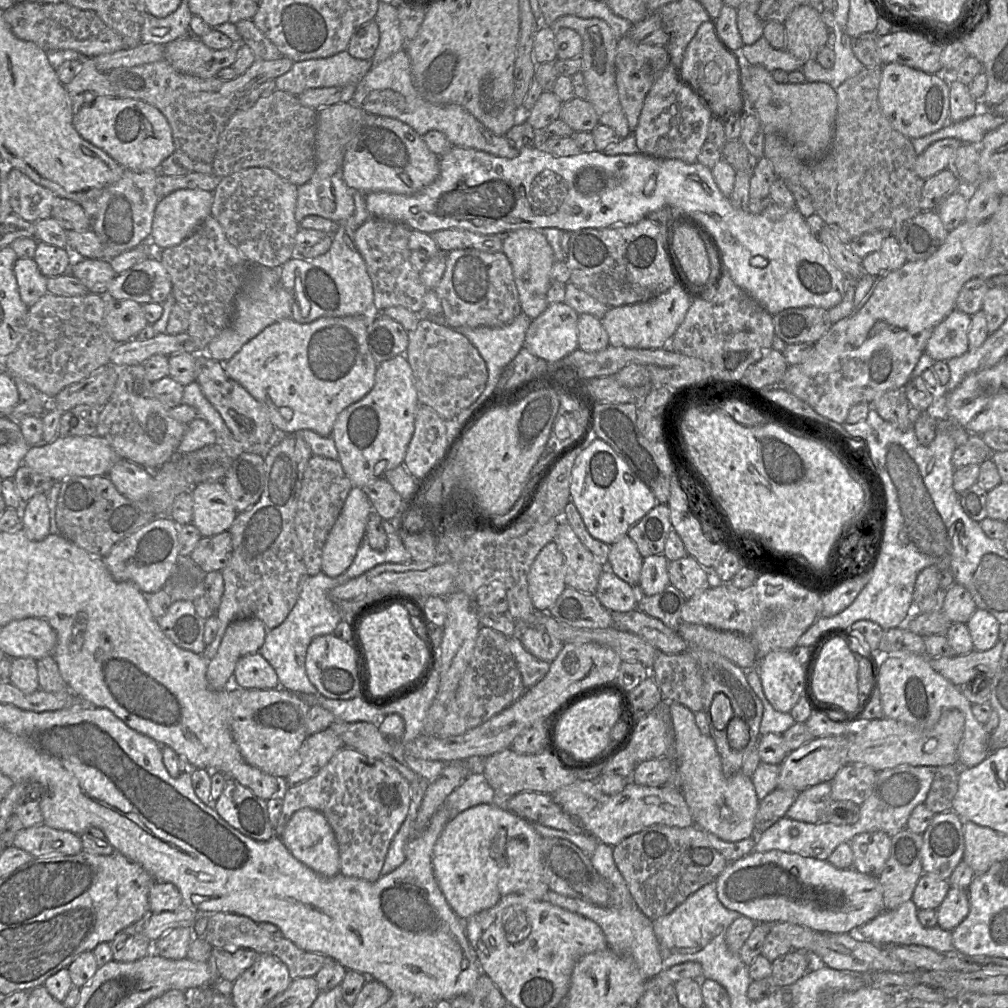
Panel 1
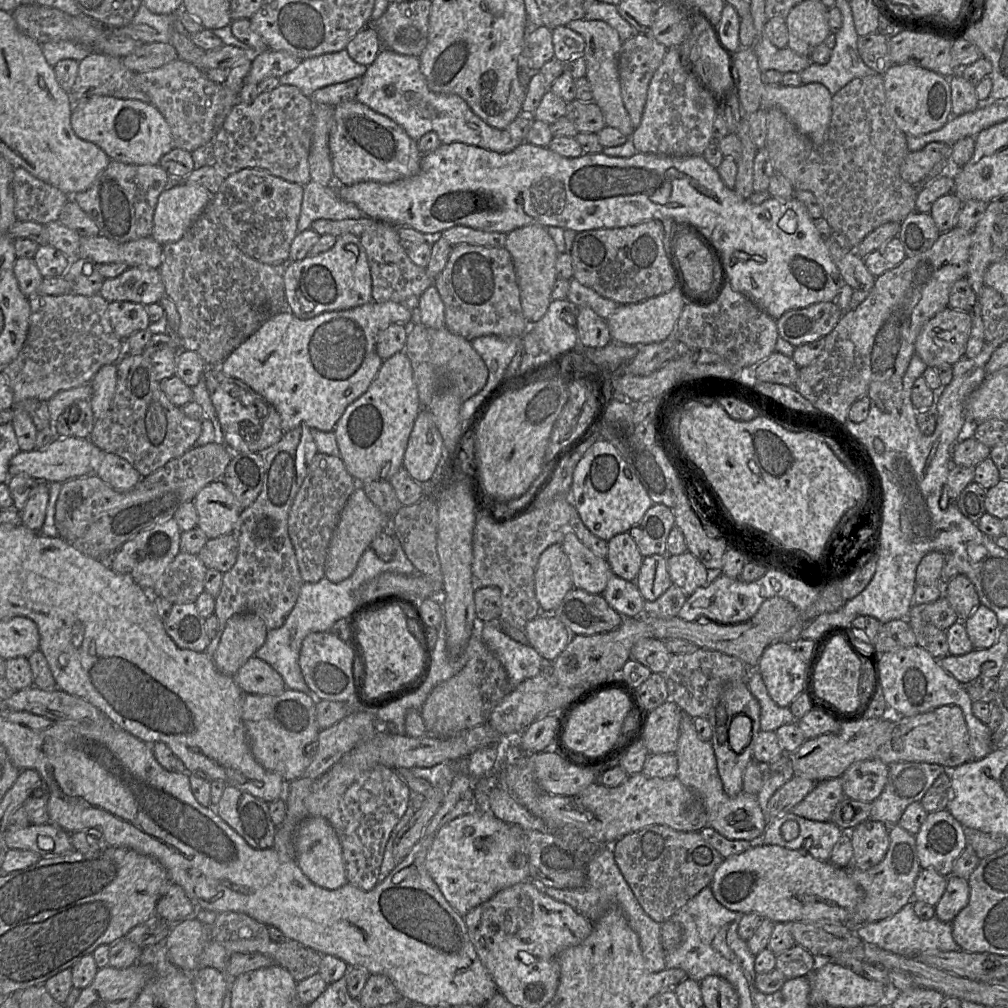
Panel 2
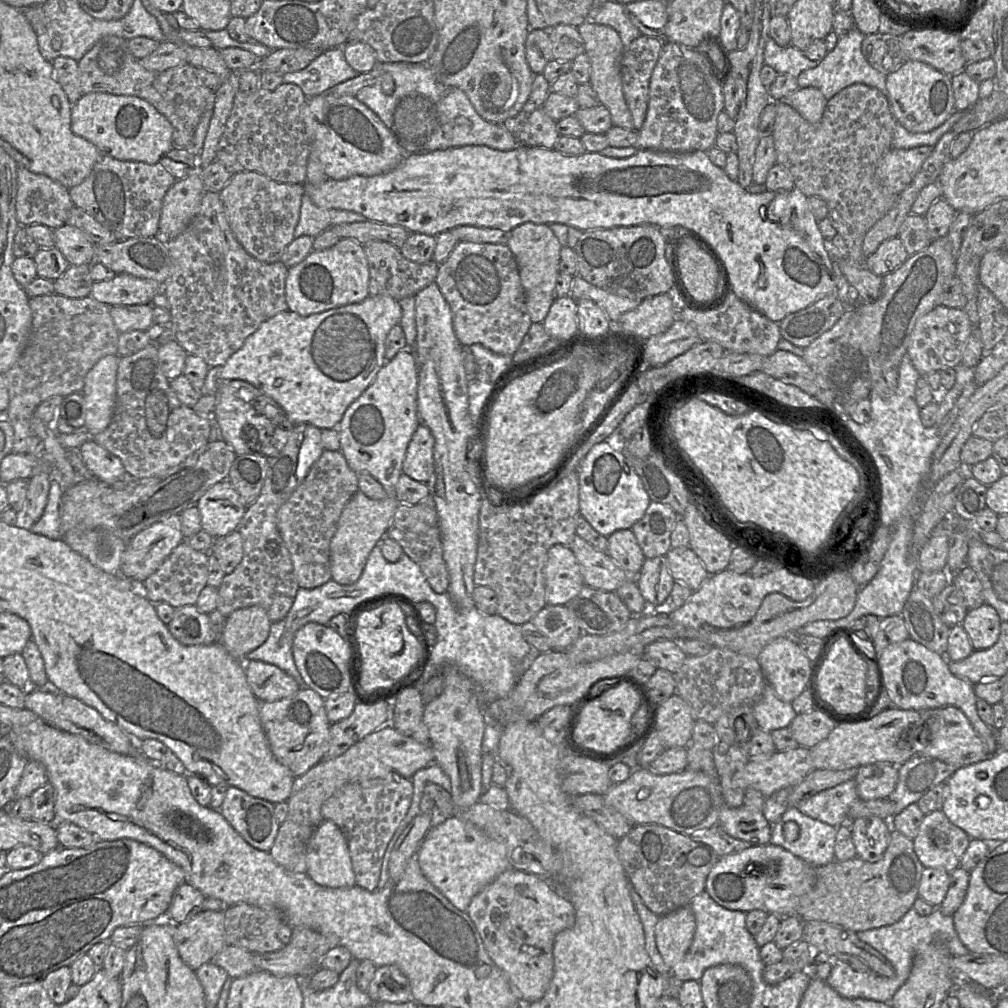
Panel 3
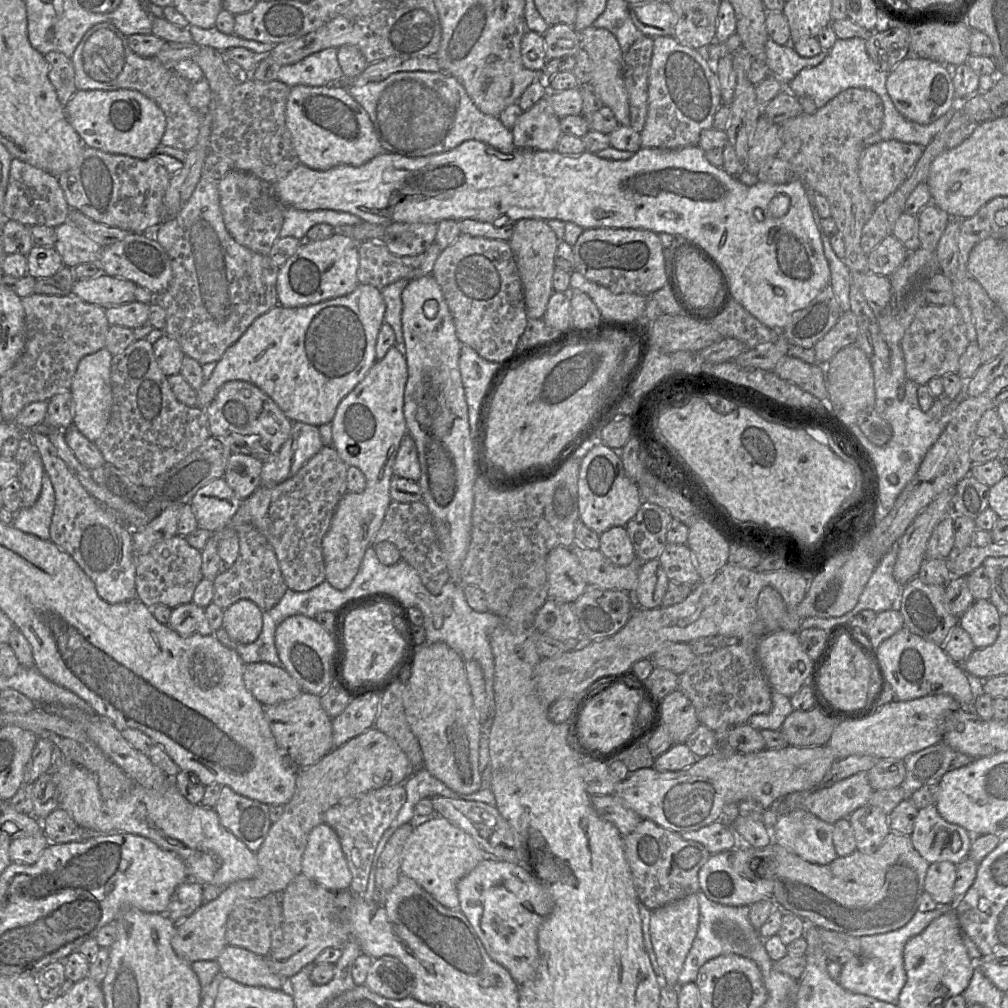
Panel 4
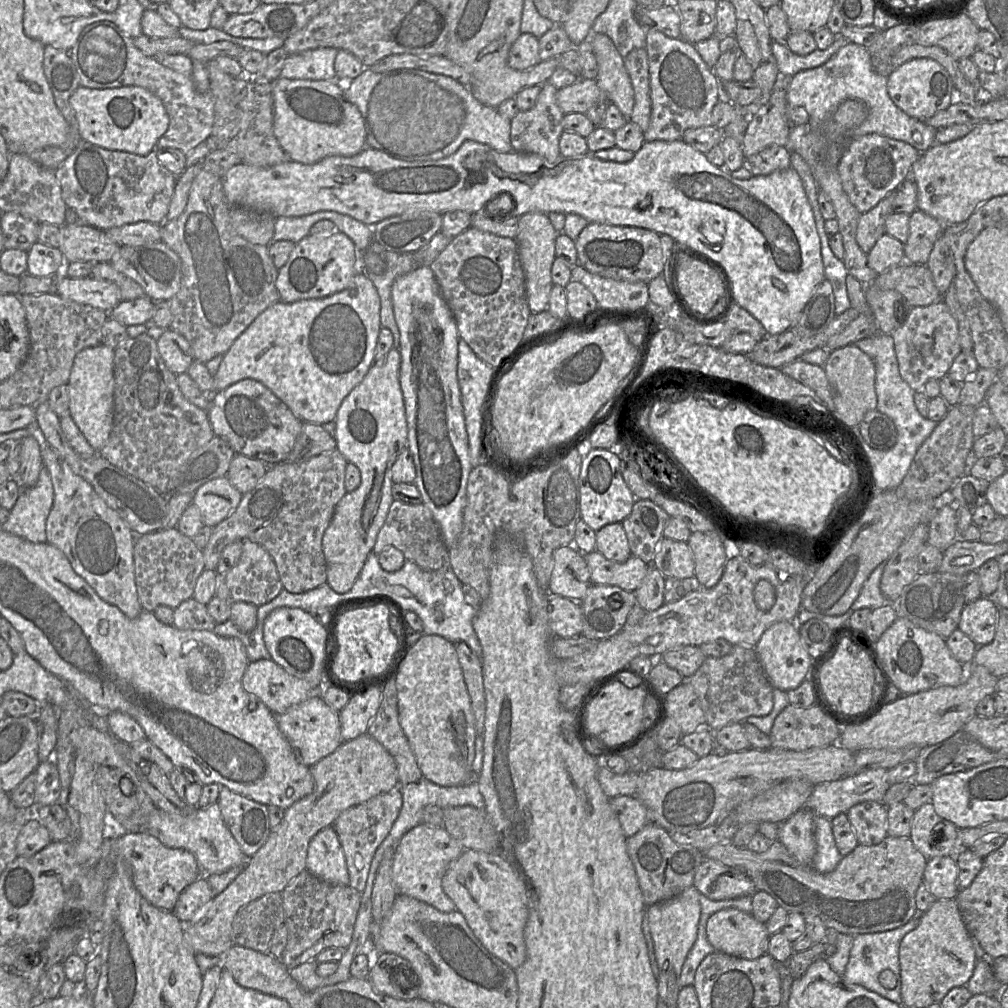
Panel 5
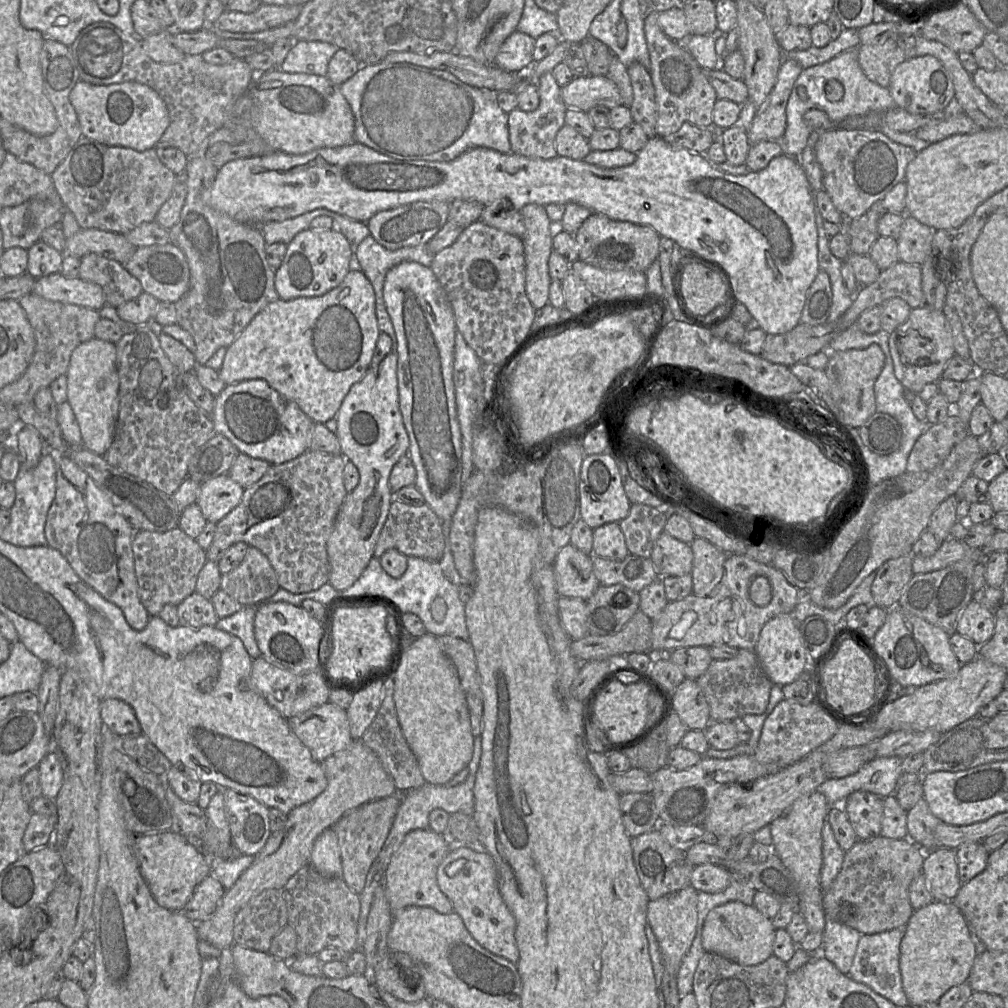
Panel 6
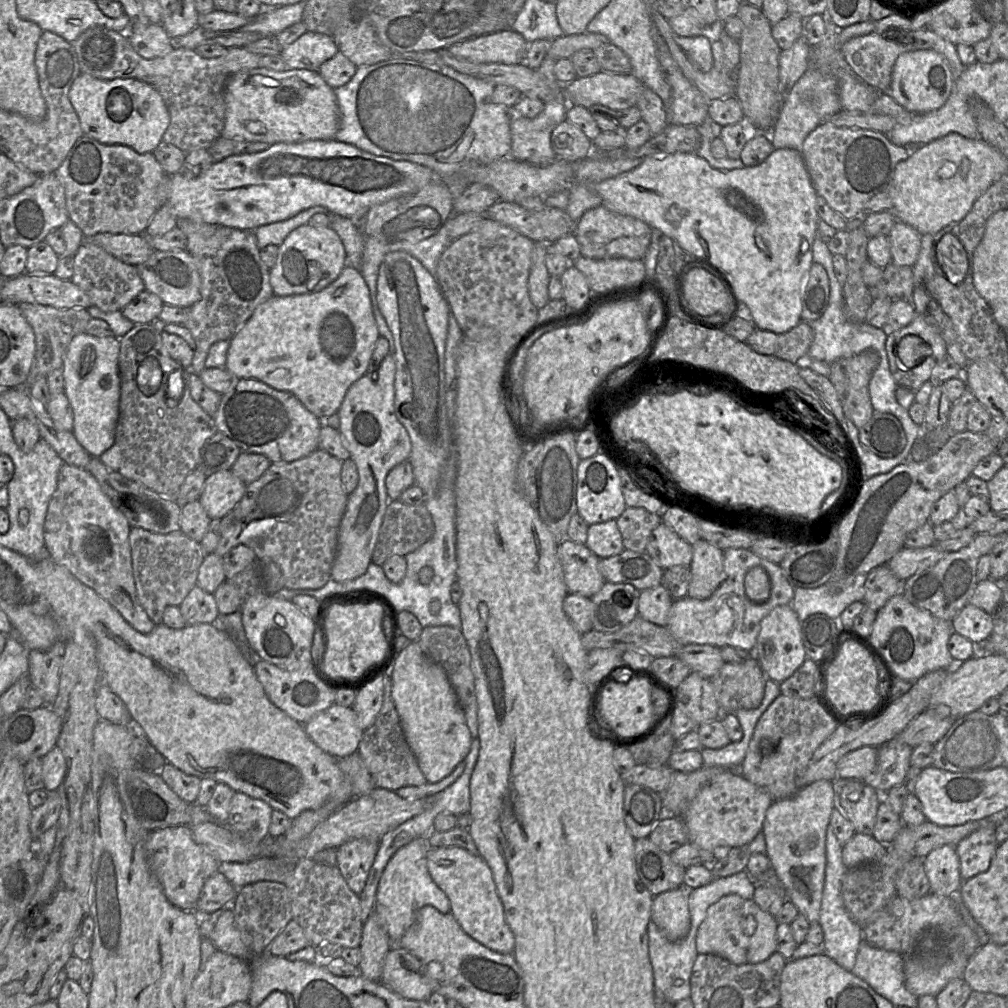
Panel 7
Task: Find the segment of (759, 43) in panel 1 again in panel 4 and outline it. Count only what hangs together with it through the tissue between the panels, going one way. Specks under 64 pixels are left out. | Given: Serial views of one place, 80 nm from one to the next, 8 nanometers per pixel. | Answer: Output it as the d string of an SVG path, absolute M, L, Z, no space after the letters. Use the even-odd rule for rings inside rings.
M769 38L766 42L766 64L772 74L785 85L790 82L802 69L820 64L828 51L806 58L800 56L791 44L779 45Z

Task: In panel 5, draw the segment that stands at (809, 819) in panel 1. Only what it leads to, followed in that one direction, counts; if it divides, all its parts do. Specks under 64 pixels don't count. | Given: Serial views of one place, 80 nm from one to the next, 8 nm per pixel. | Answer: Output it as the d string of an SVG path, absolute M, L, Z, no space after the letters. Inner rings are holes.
M871 769L816 785L806 806L831 820L864 801L882 803L890 786L888 769Z

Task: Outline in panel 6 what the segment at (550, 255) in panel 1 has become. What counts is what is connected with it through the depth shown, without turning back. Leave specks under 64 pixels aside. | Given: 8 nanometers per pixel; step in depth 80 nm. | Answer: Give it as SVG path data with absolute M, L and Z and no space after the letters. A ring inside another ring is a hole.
M527 204L520 210L525 234L521 238L525 254L525 290L535 309L549 302L548 261L553 251L553 236L556 226L550 221L544 206Z

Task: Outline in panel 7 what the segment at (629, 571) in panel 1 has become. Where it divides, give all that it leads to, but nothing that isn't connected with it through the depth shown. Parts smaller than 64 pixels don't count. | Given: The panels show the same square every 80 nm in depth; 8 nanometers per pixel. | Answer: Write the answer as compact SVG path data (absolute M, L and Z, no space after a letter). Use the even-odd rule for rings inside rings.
M616 520L590 525L585 545L599 559L618 555L625 549Z

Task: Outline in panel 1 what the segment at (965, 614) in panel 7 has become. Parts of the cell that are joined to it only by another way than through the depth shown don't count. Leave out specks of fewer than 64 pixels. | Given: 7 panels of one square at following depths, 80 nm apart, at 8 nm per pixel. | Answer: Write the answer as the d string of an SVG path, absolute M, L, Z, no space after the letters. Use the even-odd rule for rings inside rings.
M977 608L966 625L975 650L989 650L998 642L1000 623L988 611Z

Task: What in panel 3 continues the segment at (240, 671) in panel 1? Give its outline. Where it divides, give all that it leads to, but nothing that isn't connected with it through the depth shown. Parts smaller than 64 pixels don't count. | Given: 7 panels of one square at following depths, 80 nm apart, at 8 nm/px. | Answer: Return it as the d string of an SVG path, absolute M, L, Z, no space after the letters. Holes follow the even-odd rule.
M246 660L244 670L251 690L260 702L277 701L301 689L292 676L273 664Z

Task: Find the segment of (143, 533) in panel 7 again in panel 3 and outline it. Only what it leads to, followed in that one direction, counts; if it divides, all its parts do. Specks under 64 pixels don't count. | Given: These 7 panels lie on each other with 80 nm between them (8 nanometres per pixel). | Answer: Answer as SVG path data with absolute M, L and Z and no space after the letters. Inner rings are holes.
M185 541L175 547L160 567L141 585L153 604L167 603L173 608L195 605L208 580L208 553L194 550Z

